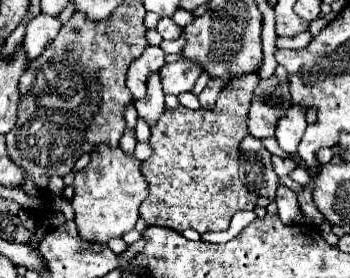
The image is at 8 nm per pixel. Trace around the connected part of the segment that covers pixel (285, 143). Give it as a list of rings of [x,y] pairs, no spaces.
[[[292,104],[286,110],[286,114],[278,120],[274,138],[278,140],[278,144],[280,144],[280,148],[284,152],[294,154],[298,144],[300,144],[300,138],[304,136],[306,126],[308,126],[308,122],[306,122],[306,110],[300,104]]]

